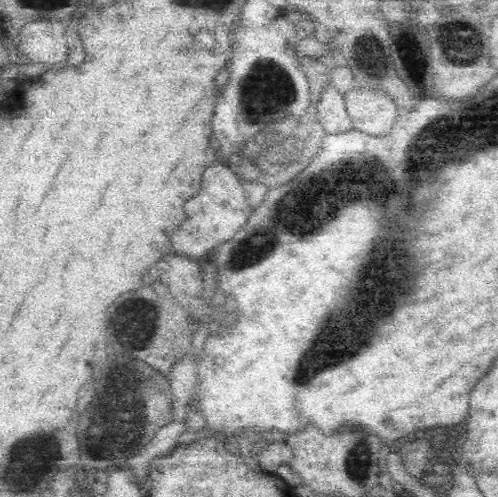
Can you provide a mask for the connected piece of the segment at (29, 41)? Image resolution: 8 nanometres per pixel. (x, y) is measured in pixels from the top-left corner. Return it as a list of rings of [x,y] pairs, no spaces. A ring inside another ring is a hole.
[[[32,21],[27,22],[24,30],[19,30],[16,43],[31,62],[44,64],[58,64],[70,56],[66,25],[60,21]]]

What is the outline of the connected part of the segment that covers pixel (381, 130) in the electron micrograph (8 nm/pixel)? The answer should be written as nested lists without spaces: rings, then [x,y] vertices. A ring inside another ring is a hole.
[[[350,88],[346,92],[346,106],[354,128],[368,134],[386,134],[398,116],[398,104],[382,88]]]

